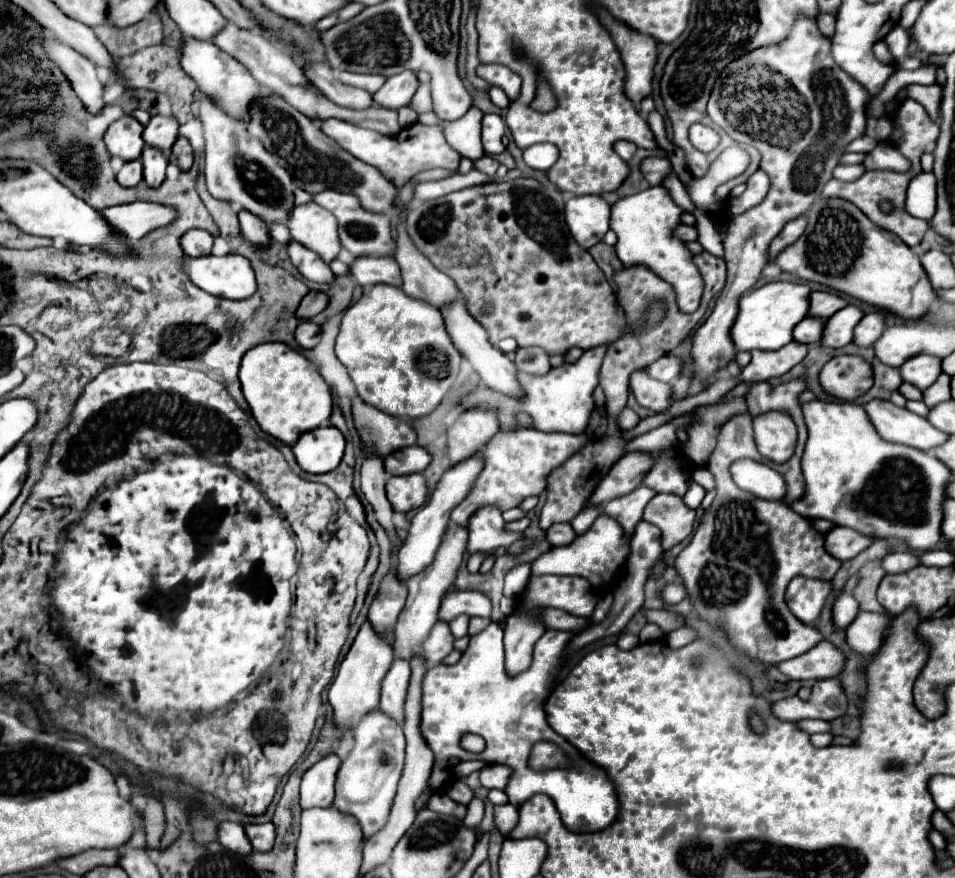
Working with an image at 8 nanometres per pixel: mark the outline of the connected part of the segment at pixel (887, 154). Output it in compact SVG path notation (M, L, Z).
M877 144L869 154L865 154L863 166L867 170L893 170L893 172L907 172L911 162L897 152L891 144Z

